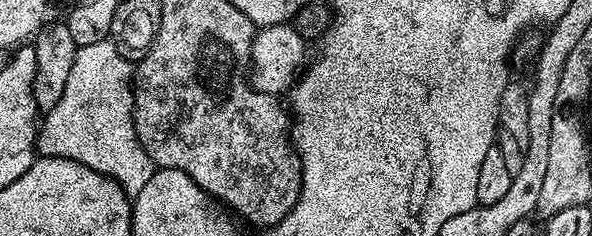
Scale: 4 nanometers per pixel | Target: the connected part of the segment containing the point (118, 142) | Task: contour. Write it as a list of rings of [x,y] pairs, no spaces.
[[[111,38],[98,41],[98,45],[86,45],[76,49],[74,65],[71,66],[70,77],[66,80],[66,89],[57,105],[50,109],[38,127],[34,144],[41,156],[62,157],[70,161],[78,161],[98,173],[108,175],[122,185],[122,189],[130,197],[142,193],[142,185],[150,181],[154,170],[152,159],[146,149],[140,147],[136,136],[136,126],[132,116],[132,77],[134,63],[118,53]]]

